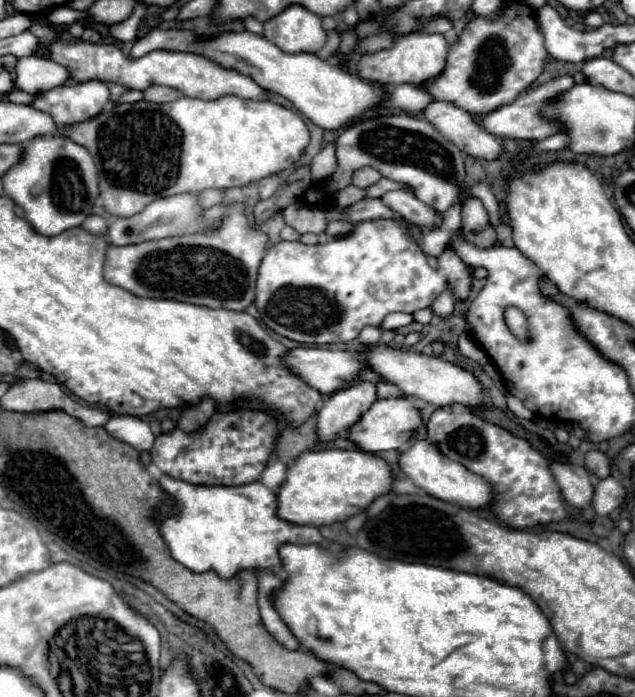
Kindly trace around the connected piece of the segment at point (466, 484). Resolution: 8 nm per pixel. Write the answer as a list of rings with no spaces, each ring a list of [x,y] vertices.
[[[412,441],[408,449],[400,451],[398,455],[398,467],[400,471],[410,477],[414,481],[416,487],[424,489],[428,495],[448,501],[448,503],[456,503],[460,507],[468,507],[468,509],[486,509],[492,503],[492,487],[488,483],[484,483],[484,479],[480,479],[480,475],[472,475],[472,471],[468,471],[464,465],[448,459],[444,453],[438,451],[436,445],[432,445],[430,441]]]

